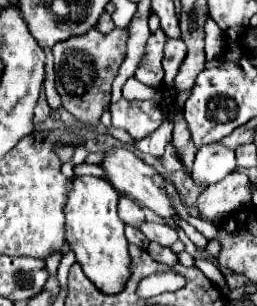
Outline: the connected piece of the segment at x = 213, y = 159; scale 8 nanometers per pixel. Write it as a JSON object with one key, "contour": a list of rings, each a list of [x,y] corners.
{"contour":[[[216,142],[216,144],[204,144],[204,148],[198,150],[192,176],[198,184],[210,186],[218,180],[222,180],[226,174],[234,172],[236,168],[236,158],[234,150]]]}

